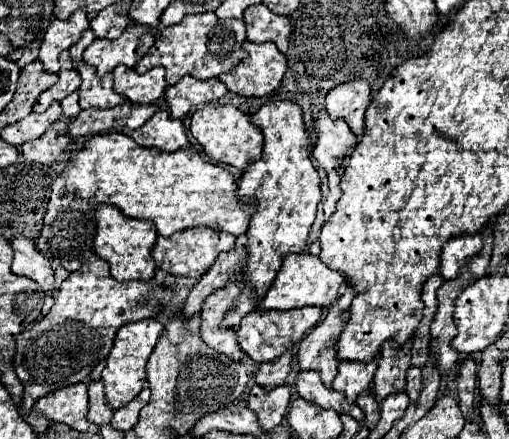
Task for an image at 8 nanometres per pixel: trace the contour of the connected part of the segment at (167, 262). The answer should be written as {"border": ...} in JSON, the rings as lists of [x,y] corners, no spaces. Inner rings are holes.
{"border":[[[178,231],[170,237],[158,237],[156,247],[152,251],[154,261],[160,269],[172,273],[172,275],[182,275],[182,277],[196,277],[200,279],[202,273],[206,269],[210,269],[210,265],[216,261],[216,257],[228,249],[232,249],[232,245],[236,245],[236,237],[228,235],[228,233],[216,233],[216,231],[200,231],[200,233],[192,233],[192,231]]]}

